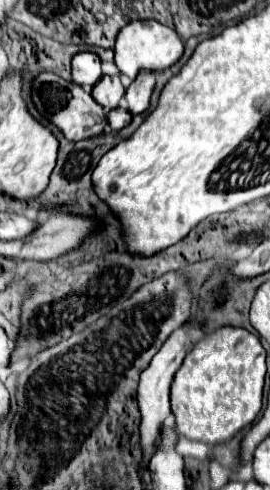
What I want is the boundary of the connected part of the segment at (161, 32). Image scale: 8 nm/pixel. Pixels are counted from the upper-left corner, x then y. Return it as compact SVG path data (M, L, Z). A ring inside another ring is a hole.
M139 19L127 23L119 33L115 41L115 65L119 71L131 79L137 77L139 69L149 69L149 71L163 71L171 67L181 55L183 55L183 41L177 37L173 29L167 25L155 21L155 19Z

